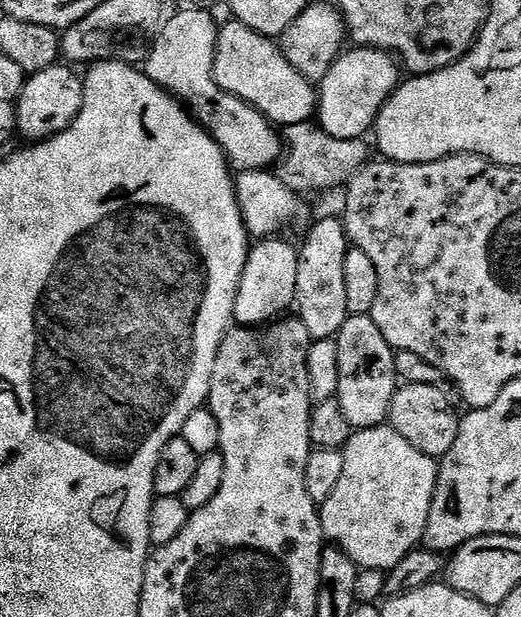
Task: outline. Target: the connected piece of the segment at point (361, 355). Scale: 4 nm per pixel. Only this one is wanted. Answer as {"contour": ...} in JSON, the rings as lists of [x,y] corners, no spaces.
{"contour":[[[349,315],[340,332],[334,338],[338,347],[338,391],[335,398],[339,401],[346,419],[350,419],[353,430],[376,429],[388,420],[388,412],[398,388],[396,375],[396,353],[382,339],[382,331],[368,315]]]}

